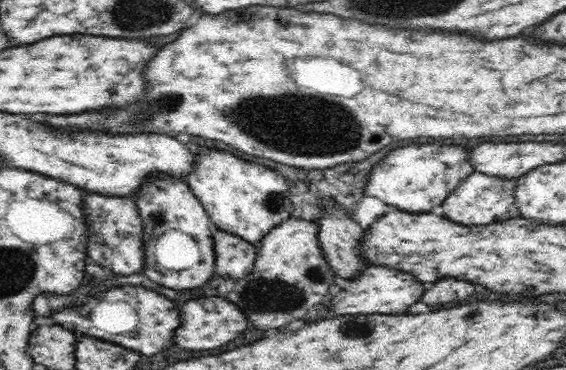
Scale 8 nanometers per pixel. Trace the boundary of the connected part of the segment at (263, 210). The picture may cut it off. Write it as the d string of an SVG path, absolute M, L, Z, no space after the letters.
M195 146L195 150L196 162L184 181L202 203L213 228L236 234L258 245L266 233L291 218L295 198L284 176L270 170L268 166L240 160L230 152L198 146Z

